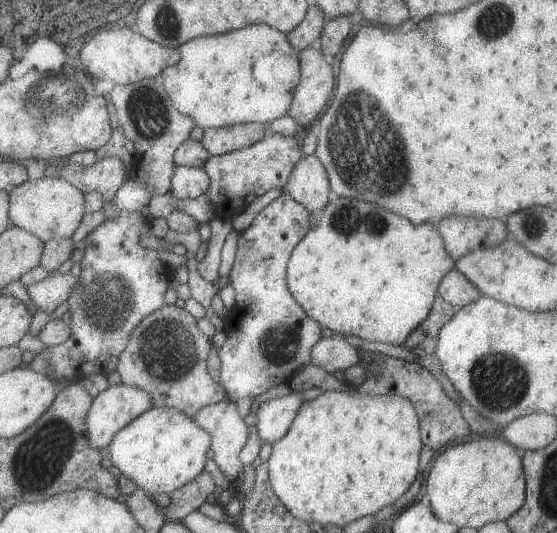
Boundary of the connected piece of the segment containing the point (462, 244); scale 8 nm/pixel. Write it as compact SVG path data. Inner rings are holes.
M451 216L436 226L443 237L448 255L455 260L476 250L495 248L509 238L507 225L489 217Z

